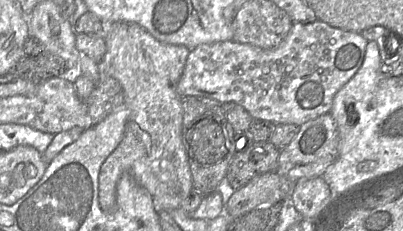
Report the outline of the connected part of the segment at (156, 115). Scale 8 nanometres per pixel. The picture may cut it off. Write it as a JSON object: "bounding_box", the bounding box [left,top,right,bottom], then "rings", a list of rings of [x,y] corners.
{"bounding_box":[98,21,194,212],"rings":[[[117,21],[105,23],[106,54],[101,68],[115,78],[124,92],[125,107],[129,110],[125,132],[111,158],[105,158],[99,171],[98,192],[101,208],[112,211],[116,204],[116,187],[120,177],[129,173],[152,196],[154,209],[158,212],[181,208],[194,191],[187,152],[182,138],[182,96],[177,93],[177,84],[182,76],[189,49],[183,45],[159,41],[138,24]]]}

